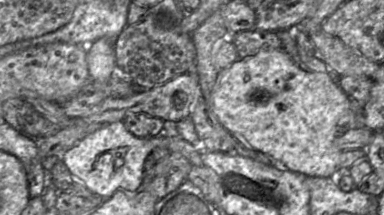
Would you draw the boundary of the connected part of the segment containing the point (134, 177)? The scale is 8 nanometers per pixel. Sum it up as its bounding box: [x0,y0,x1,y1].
[60,122,203,198]

